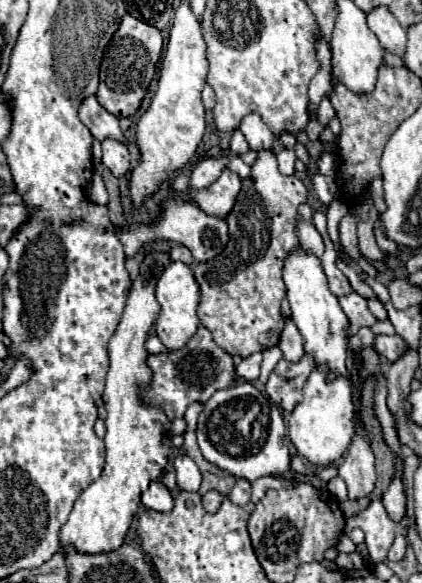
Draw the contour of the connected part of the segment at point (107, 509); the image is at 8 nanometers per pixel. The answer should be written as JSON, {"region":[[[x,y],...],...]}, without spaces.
{"region":[[[152,251],[150,255],[146,255],[146,259],[140,263],[140,275],[138,279],[132,283],[128,299],[126,299],[126,309],[124,315],[120,319],[120,325],[116,329],[116,333],[110,339],[110,369],[106,375],[106,387],[102,393],[104,399],[104,407],[108,411],[106,417],[106,465],[104,471],[100,475],[98,481],[94,481],[74,503],[74,509],[68,517],[68,521],[62,525],[60,529],[60,545],[66,551],[68,545],[74,547],[80,553],[86,555],[100,555],[100,553],[110,553],[116,551],[122,543],[124,537],[130,529],[130,523],[138,511],[141,503],[141,494],[149,487],[152,481],[158,480],[166,463],[168,463],[168,453],[172,447],[180,447],[182,445],[182,437],[166,437],[166,431],[170,427],[170,421],[166,419],[166,415],[162,415],[162,411],[158,411],[158,407],[146,407],[144,403],[140,403],[136,389],[140,383],[148,383],[150,381],[150,369],[146,367],[146,357],[148,351],[144,349],[144,339],[146,335],[152,331],[152,325],[158,317],[158,301],[154,297],[154,287],[158,281],[158,275],[162,275],[162,271],[170,265],[170,257],[168,253],[160,253],[160,251]]]}

